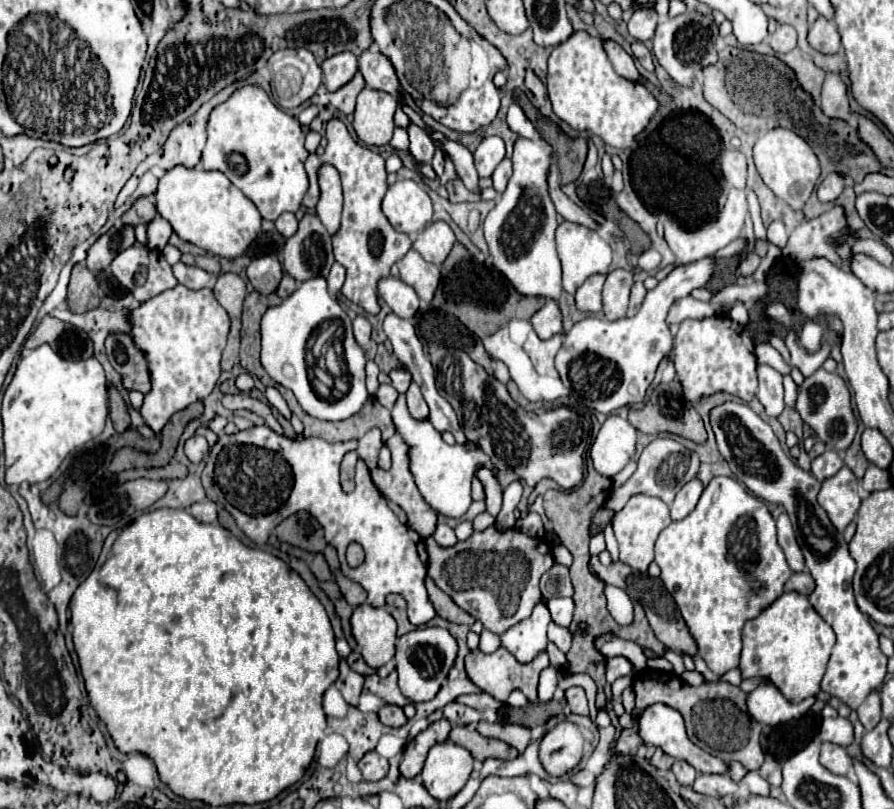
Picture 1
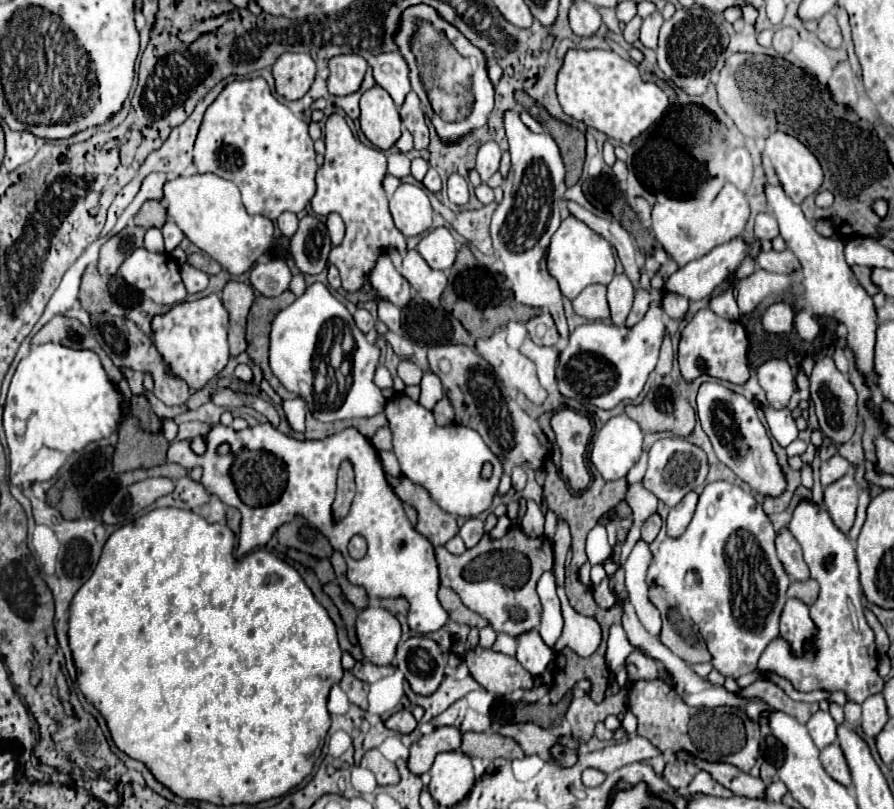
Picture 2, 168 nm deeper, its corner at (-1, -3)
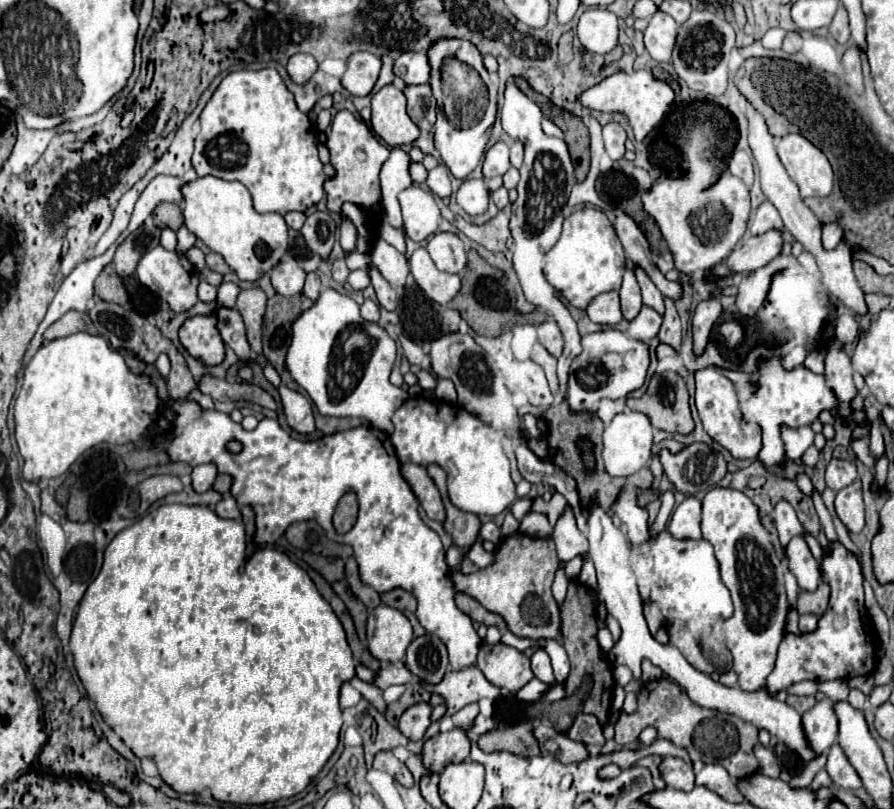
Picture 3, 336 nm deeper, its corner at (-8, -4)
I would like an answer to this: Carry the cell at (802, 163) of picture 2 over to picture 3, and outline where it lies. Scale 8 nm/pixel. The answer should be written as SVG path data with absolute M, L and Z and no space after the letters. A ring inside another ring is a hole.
M787 134L777 142L777 154L799 186L801 196L829 196L833 190L833 170L827 156L801 134Z

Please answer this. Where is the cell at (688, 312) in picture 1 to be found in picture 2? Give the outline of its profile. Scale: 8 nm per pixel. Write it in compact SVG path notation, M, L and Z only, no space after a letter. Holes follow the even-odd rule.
M662 293L662 301L664 301L664 311L670 319L684 319L684 315L688 313L688 305L690 301L682 295L672 295L672 293Z

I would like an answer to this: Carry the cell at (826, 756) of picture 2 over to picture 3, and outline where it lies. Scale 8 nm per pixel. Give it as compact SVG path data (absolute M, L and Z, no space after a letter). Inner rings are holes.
M833 744L829 754L827 754L827 766L825 770L829 772L829 778L833 780L833 784L841 790L857 790L863 786L859 774L855 772L855 768L851 766L851 762L847 760L847 756L843 754L839 744Z

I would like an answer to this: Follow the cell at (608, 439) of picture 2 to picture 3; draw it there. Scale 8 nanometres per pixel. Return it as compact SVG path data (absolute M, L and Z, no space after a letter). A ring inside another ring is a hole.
M633 410L617 414L603 432L603 460L607 472L611 476L623 476L623 478L639 472L643 466L649 464L651 444L653 444L653 426L645 414Z

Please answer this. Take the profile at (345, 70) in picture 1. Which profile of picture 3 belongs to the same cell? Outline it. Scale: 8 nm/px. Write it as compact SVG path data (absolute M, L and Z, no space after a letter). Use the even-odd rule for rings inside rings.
M355 52L347 60L347 70L341 78L341 84L353 94L353 96L367 96L379 76L381 70L381 58L371 52Z

